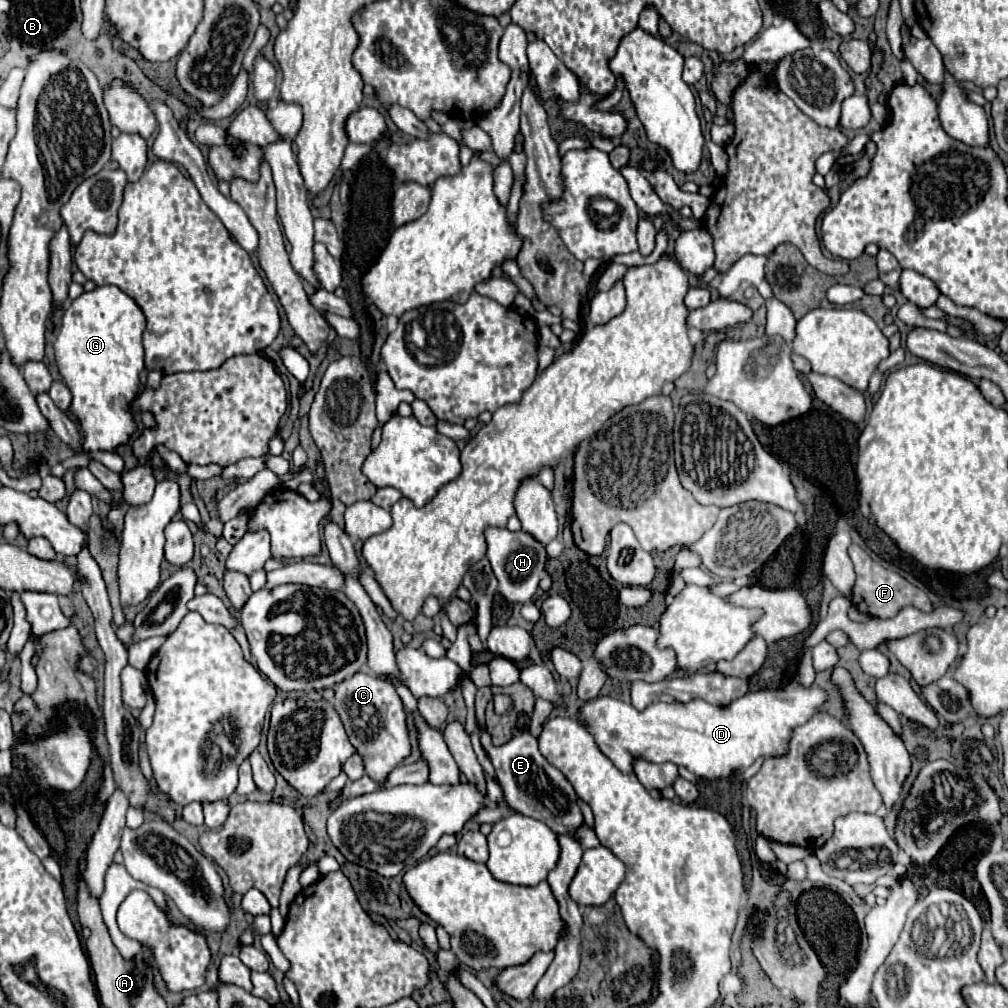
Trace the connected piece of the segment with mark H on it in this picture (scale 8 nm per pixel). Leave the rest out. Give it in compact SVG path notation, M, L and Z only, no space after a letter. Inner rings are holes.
M487 527L485 531L487 539L487 559L491 561L493 573L499 581L499 593L509 601L509 603L527 603L535 597L541 575L545 571L547 563L547 553L545 545L539 543L533 535L527 535L527 531L509 531L509 529L497 529L497 527Z

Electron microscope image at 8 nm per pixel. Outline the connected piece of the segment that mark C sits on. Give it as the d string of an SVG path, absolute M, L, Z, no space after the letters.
M357 671L343 683L335 685L333 705L345 725L351 745L365 761L365 773L377 781L383 781L387 773L393 771L395 765L411 751L405 729L407 713L401 705L395 687L369 671Z

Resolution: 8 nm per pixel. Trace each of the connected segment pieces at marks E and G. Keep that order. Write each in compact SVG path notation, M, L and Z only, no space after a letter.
M477 727L481 735L481 745L487 751L495 775L505 791L505 801L517 809L523 815L529 815L533 819L543 821L549 825L555 833L569 833L573 827L583 823L583 813L577 805L577 795L569 781L539 753L537 739L531 733L519 733L511 741L507 741L501 747L495 747L491 743L491 735L485 727Z
M115 285L85 291L63 309L61 329L55 337L55 357L59 371L73 395L71 411L79 417L85 431L83 452L113 451L117 445L127 443L127 439L137 431L127 405L139 393L141 385L139 375L143 371L143 327L145 315L141 307Z

